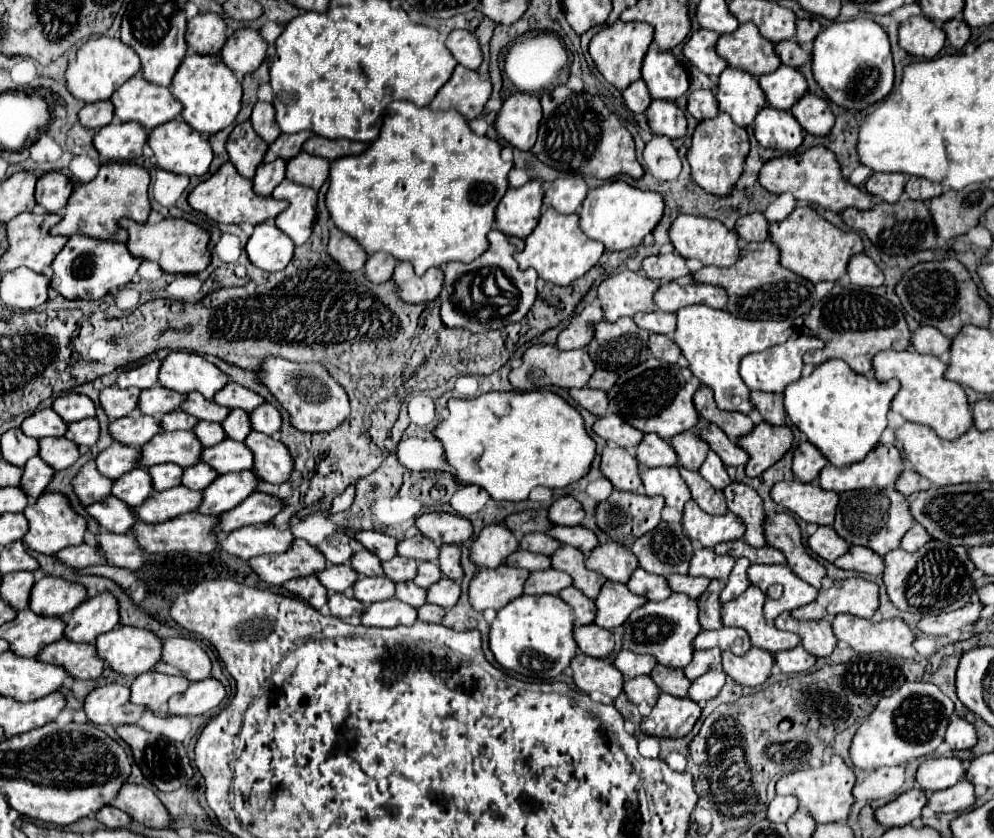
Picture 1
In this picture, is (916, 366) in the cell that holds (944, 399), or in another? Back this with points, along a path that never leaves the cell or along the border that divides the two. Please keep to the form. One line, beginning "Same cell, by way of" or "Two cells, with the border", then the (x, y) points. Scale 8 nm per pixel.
Same cell, by way of (930, 396)

